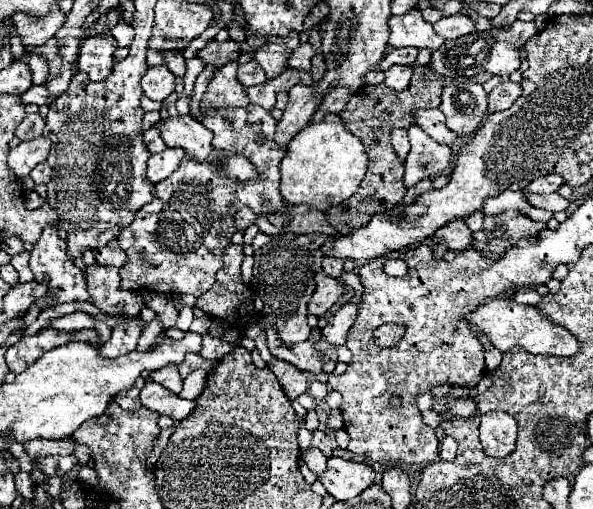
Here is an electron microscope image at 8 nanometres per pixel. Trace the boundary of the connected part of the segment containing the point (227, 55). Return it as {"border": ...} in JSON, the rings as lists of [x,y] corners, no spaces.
{"border":[[[209,40],[203,50],[197,52],[197,58],[203,60],[203,64],[215,64],[223,66],[229,60],[237,60],[239,56],[239,46],[235,46],[233,40],[225,42],[225,48],[217,40]]]}

